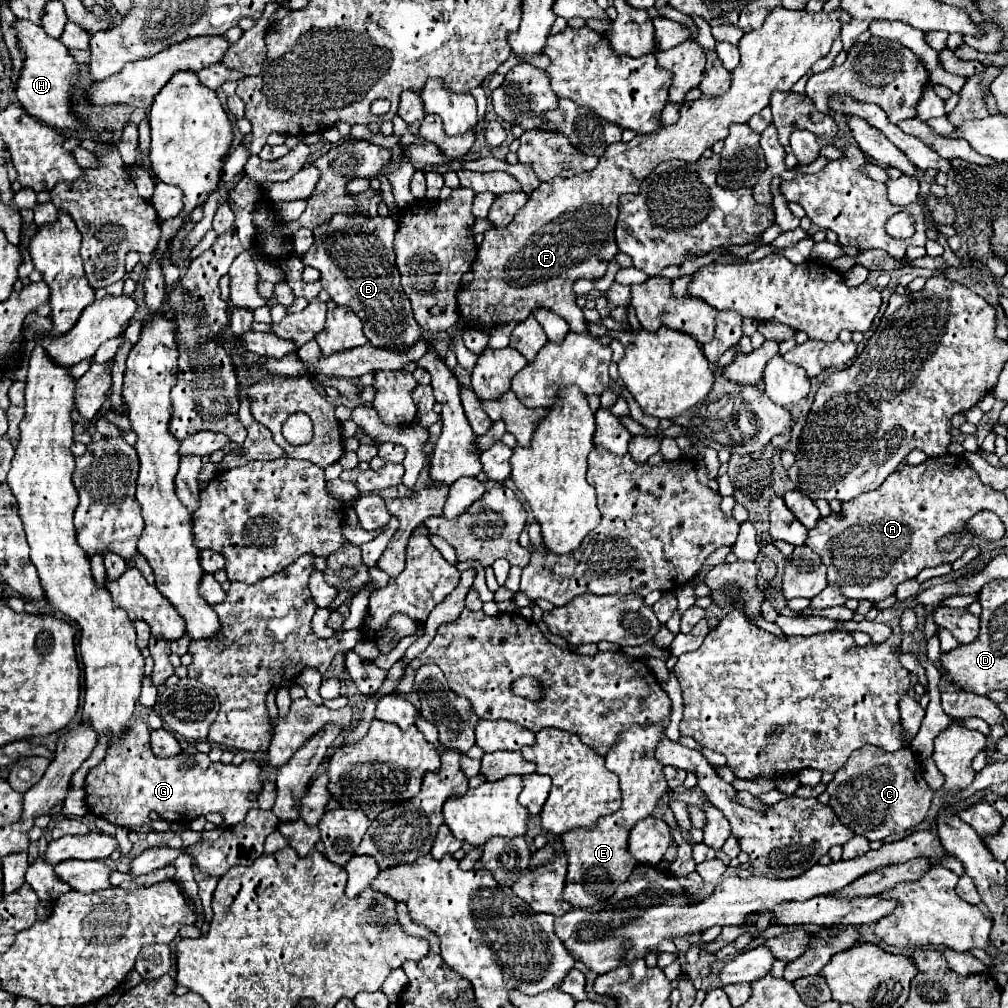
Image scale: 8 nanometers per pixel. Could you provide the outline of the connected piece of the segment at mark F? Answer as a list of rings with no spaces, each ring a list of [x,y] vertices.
[[[774,8],[758,30],[742,36],[738,44],[740,64],[732,72],[732,84],[726,94],[684,102],[676,124],[662,126],[660,132],[650,136],[636,134],[630,142],[610,144],[604,156],[600,156],[598,166],[590,172],[542,182],[506,230],[492,228],[484,234],[472,264],[474,280],[458,292],[462,318],[474,328],[494,328],[510,320],[522,322],[536,308],[548,308],[560,314],[572,332],[586,332],[584,314],[576,306],[572,286],[582,278],[602,278],[608,262],[620,252],[614,238],[618,198],[622,194],[636,194],[640,184],[662,162],[700,160],[714,142],[726,140],[730,124],[748,122],[750,116],[768,106],[772,92],[788,92],[818,58],[830,52],[844,22],[848,22],[848,14],[840,8],[828,14]]]

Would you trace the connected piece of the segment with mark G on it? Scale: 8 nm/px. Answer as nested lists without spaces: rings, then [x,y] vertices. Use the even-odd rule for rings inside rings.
[[[134,720],[116,744],[108,742],[104,760],[88,772],[86,804],[98,818],[130,830],[142,830],[148,824],[150,812],[158,812],[160,818],[178,824],[218,812],[226,826],[234,826],[246,818],[248,810],[258,806],[258,800],[250,800],[248,796],[264,788],[262,760],[244,760],[240,766],[212,762],[208,754],[198,752],[194,746],[174,758],[156,758],[150,750],[148,736],[146,722]]]

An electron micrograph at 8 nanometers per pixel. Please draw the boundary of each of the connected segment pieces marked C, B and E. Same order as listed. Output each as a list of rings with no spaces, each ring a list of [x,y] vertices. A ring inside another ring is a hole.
[[[868,744],[852,752],[846,764],[834,774],[834,780],[828,784],[828,794],[830,806],[840,820],[858,836],[872,842],[918,826],[926,818],[934,790],[922,780],[922,766],[916,762],[910,748],[884,752]]]
[[[358,212],[356,216],[332,216],[328,224],[320,224],[320,228],[314,228],[314,244],[310,250],[302,256],[302,264],[316,268],[320,272],[322,288],[330,294],[330,300],[334,300],[338,306],[348,306],[356,312],[356,316],[364,324],[366,338],[378,346],[388,350],[404,350],[416,344],[422,330],[418,322],[414,320],[410,300],[404,294],[400,286],[400,274],[396,272],[396,256],[394,256],[394,234],[398,230],[398,222],[394,216],[376,216],[370,218],[364,212]],[[342,232],[356,232],[356,246],[354,250],[348,250],[348,242],[342,244],[338,238],[338,244],[330,236],[342,236]]]
[[[650,724],[648,728],[628,728],[620,732],[616,744],[606,754],[606,768],[620,778],[620,810],[610,816],[602,816],[594,828],[578,828],[560,836],[564,852],[568,856],[564,900],[570,902],[574,908],[590,908],[608,900],[608,896],[612,896],[618,884],[628,880],[632,868],[636,866],[636,860],[628,852],[628,834],[636,822],[652,816],[654,808],[658,806],[658,800],[668,794],[668,786],[662,776],[662,764],[654,758],[660,740],[660,724]]]

